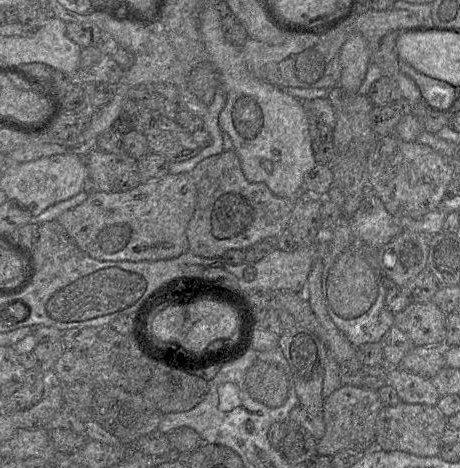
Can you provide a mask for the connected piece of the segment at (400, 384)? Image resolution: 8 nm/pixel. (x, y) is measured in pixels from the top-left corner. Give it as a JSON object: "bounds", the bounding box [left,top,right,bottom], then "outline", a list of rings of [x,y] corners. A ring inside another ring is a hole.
{"bounds":[387,367,441,406],"outline":[[[399,367],[388,368],[387,380],[404,403],[436,406],[441,397],[430,378]]]}

